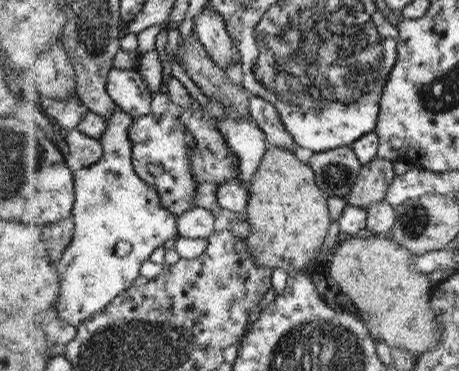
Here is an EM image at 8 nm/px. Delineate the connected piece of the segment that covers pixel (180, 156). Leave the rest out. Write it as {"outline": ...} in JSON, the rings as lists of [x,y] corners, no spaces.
{"outline":[[[168,110],[162,115],[152,113],[135,118],[130,135],[135,142],[134,165],[138,175],[160,190],[163,205],[177,218],[196,208],[195,199],[201,183],[195,174],[191,155],[197,149],[197,137],[189,130],[182,116]]]}

